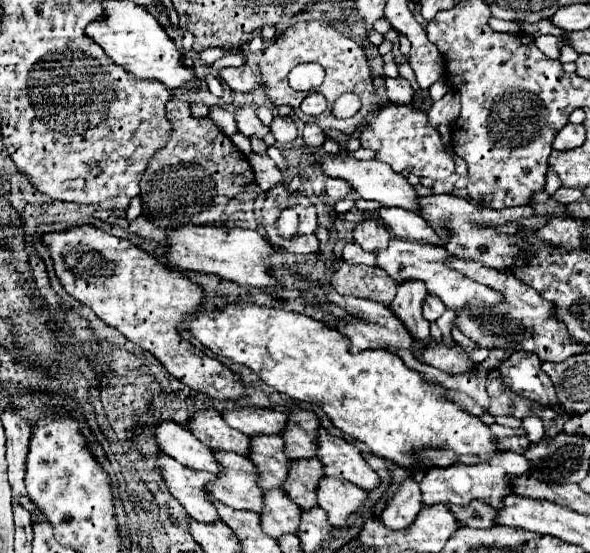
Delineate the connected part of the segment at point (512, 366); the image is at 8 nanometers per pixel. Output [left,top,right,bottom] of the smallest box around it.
[499,351,563,413]

